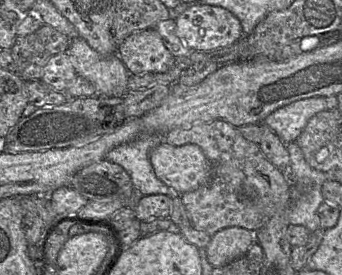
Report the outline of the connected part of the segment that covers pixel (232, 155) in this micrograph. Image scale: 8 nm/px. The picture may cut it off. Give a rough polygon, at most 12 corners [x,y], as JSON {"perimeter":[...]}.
{"perimeter":[[225,121],[165,133],[195,144],[206,184],[181,194],[194,228],[258,231],[290,206],[288,172]]}

